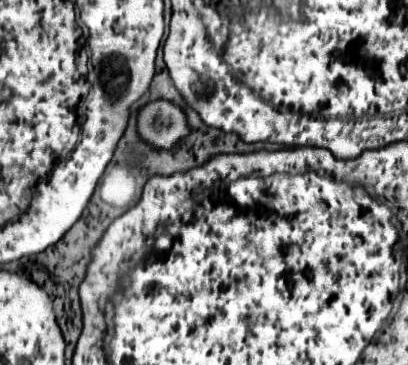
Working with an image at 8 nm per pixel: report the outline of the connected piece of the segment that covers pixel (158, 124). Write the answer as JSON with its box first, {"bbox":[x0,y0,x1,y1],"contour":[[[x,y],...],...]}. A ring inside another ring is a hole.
{"bbox":[138,102,188,148],"contour":[[[150,102],[138,112],[138,134],[152,146],[174,148],[188,134],[186,116],[170,102]]]}

